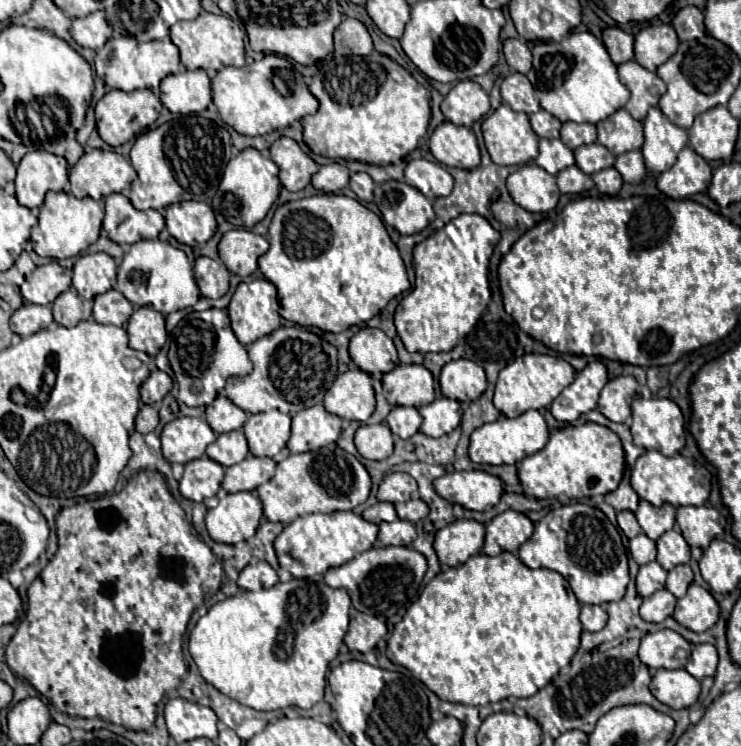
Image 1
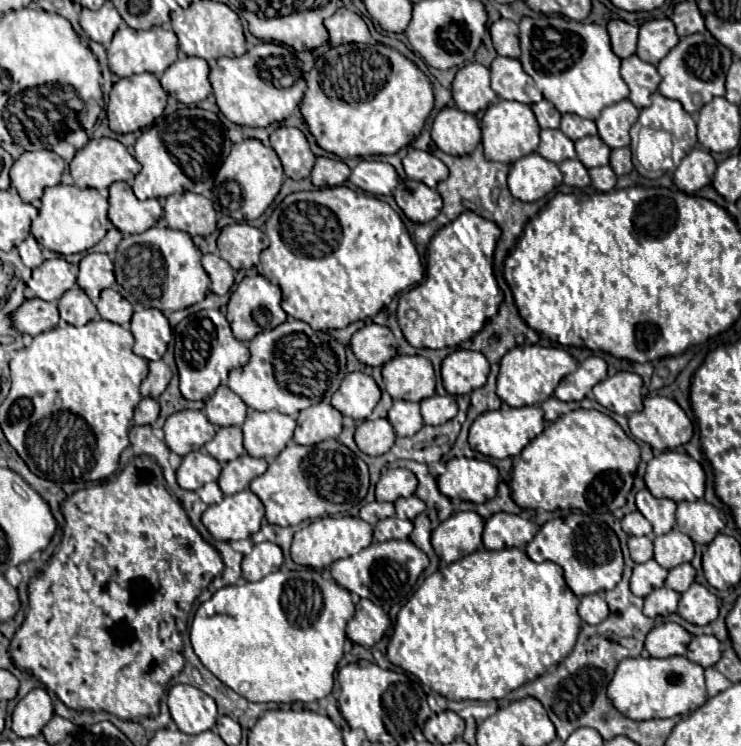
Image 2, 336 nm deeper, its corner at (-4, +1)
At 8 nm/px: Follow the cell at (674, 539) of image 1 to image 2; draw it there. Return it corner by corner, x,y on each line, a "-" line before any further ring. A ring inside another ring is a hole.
676,527
654,539
654,561
664,569
672,569
680,563
692,561
692,557
694,557
692,539
678,531

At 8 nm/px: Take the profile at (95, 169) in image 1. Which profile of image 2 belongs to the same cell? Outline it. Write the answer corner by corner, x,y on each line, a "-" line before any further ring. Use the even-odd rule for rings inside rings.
90,139
72,159
70,175
82,189
104,189
114,181
132,181
140,163
116,139

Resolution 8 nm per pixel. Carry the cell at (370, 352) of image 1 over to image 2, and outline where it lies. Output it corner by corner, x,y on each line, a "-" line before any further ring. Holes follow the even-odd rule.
368,323
352,335
350,347
356,359
364,365
376,367
388,363
396,353
396,341
388,327

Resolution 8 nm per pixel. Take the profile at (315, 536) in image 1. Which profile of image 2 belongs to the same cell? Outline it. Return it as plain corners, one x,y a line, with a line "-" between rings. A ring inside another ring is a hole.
322,517
306,525
294,535
292,541
292,561
298,565
322,569
334,563
336,559
350,557
372,543
372,525
360,517

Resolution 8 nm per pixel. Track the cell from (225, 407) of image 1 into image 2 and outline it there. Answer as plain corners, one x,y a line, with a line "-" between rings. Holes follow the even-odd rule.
220,385
214,397
210,397
204,407
208,421
218,427
242,425
246,419
246,411
248,407
244,405
244,401
234,391
230,391
226,385

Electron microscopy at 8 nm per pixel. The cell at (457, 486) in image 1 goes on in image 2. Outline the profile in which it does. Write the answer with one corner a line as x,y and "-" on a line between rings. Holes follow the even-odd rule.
454,457
446,463
446,471
442,475
438,475
438,489
450,499
460,497
462,501
484,503
496,495
496,487
498,487
498,469
488,461

